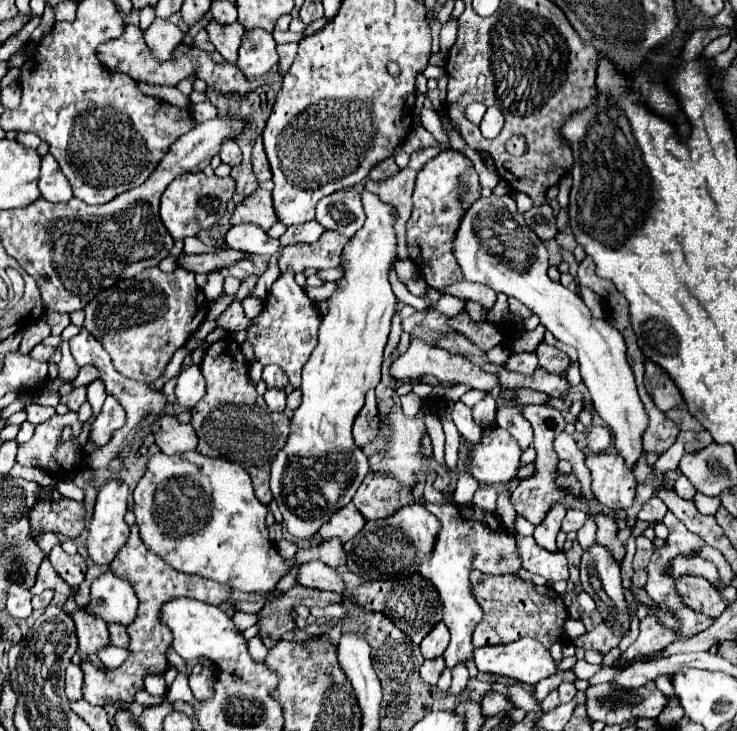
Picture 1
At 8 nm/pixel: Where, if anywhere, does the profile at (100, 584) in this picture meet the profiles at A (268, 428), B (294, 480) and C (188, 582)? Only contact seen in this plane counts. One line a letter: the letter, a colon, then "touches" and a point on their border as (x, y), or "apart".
A: apart
B: apart
C: touches (132, 588)

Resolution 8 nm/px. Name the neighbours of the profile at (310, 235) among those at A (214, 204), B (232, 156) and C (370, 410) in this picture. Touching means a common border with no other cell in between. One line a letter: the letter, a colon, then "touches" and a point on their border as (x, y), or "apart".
A: apart
B: apart
C: apart

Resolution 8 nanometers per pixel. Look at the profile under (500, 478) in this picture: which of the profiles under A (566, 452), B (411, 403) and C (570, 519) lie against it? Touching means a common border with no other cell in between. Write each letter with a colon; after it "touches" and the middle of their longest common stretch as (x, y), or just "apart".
A: apart
B: apart
C: apart

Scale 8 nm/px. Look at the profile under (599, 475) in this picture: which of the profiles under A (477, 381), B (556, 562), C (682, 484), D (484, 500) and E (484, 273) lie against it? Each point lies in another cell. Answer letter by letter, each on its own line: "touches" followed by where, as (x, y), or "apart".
A: apart
B: apart
C: apart
D: apart
E: touches (623, 461)

